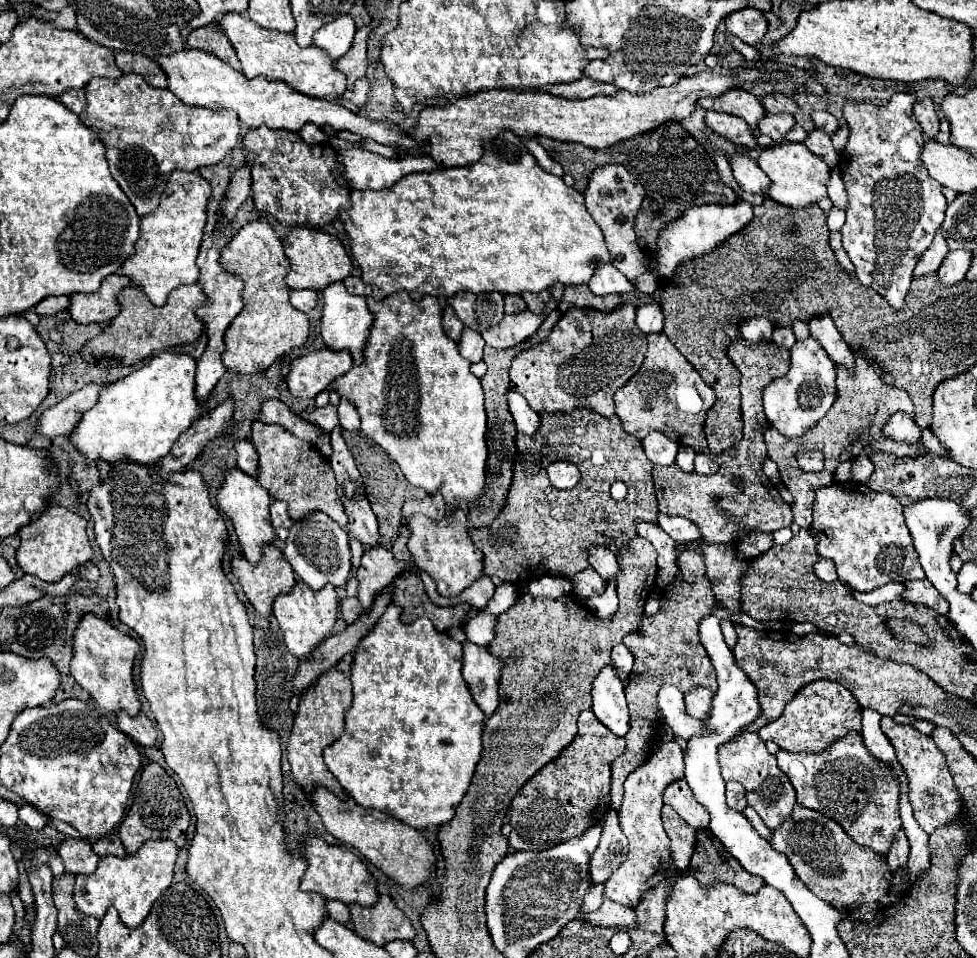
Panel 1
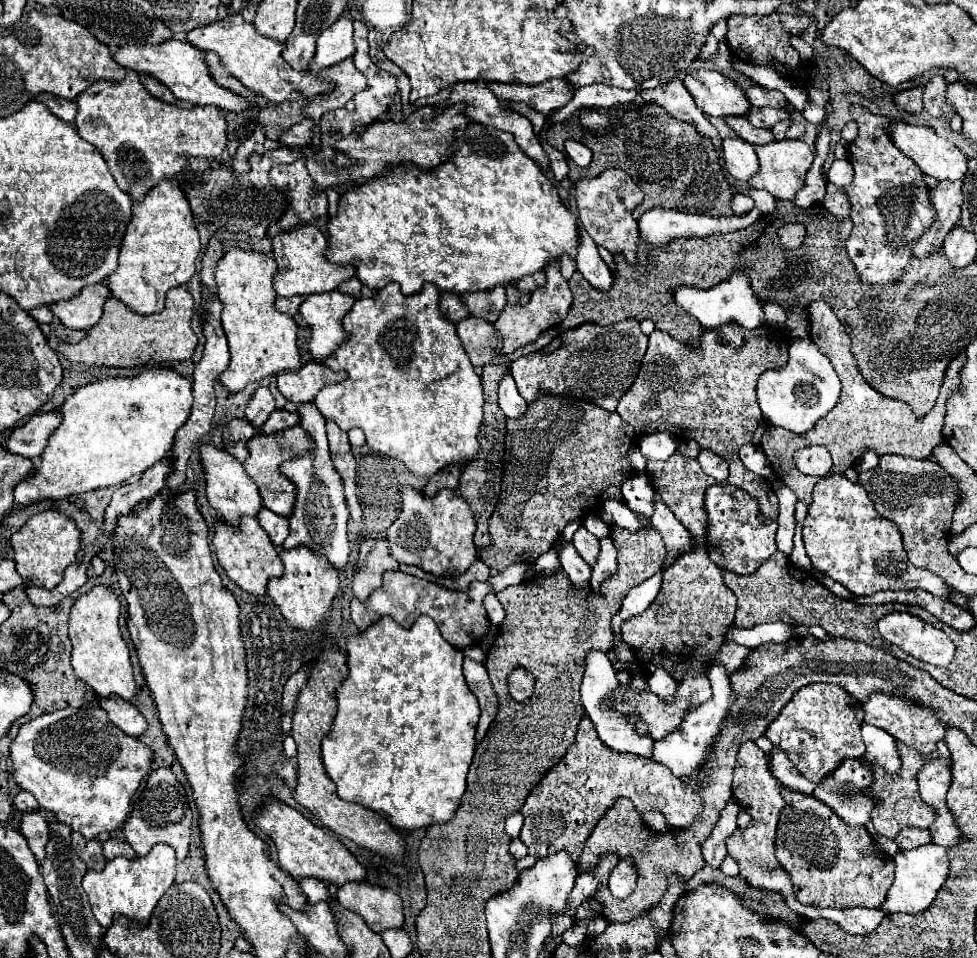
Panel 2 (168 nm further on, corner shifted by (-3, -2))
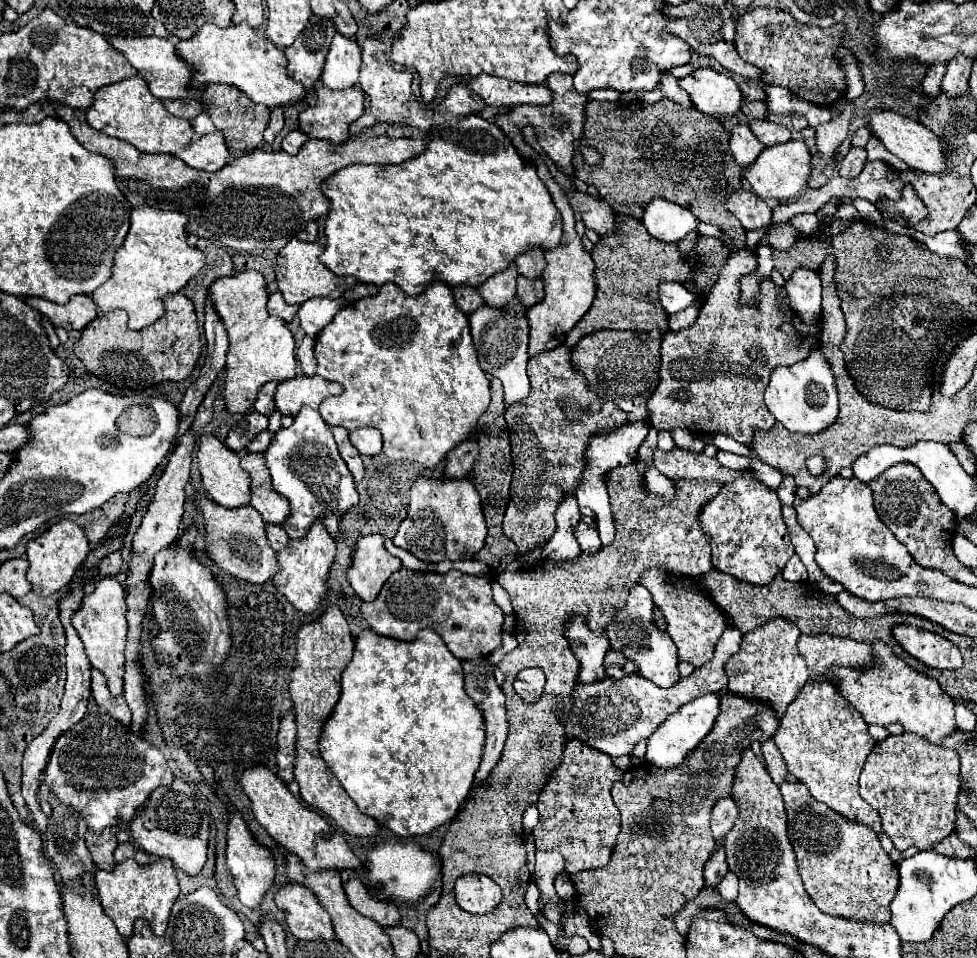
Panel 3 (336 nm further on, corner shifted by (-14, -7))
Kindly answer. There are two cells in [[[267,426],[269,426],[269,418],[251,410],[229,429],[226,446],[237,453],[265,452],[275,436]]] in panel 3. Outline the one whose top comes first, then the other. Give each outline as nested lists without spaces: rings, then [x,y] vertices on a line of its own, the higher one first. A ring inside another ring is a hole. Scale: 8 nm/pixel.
[[[251,410],[229,429],[226,436],[226,446],[233,452],[241,453],[241,451],[246,451],[251,439],[255,438],[255,435],[259,434],[259,432],[267,429],[267,426],[269,426],[269,418]]]
[[[265,429],[259,434],[255,435],[255,438],[251,439],[251,443],[248,443],[246,452],[265,452],[271,445],[272,439],[275,433]]]

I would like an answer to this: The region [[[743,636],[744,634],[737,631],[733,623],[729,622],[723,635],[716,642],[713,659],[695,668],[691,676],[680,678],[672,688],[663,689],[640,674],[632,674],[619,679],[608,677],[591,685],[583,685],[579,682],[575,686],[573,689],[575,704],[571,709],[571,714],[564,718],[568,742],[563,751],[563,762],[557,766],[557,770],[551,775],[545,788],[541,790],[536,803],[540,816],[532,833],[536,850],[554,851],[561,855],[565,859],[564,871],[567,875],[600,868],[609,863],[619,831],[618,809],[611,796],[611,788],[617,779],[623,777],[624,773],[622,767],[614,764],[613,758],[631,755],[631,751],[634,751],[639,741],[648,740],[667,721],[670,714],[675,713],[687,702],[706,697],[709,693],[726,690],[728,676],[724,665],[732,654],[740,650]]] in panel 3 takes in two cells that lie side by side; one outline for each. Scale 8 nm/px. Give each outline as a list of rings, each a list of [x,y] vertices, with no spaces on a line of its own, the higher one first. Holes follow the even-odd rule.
[[[729,622],[716,642],[713,659],[695,668],[691,676],[680,678],[672,688],[663,689],[640,674],[619,679],[608,677],[591,685],[579,682],[573,689],[575,704],[571,714],[564,718],[567,739],[581,740],[592,746],[592,749],[601,750],[613,758],[631,755],[636,744],[655,734],[667,721],[667,717],[679,710],[679,707],[696,698],[706,697],[709,693],[726,690],[728,676],[724,665],[732,654],[740,650],[743,636],[744,634]]]
[[[571,739],[565,745],[563,762],[557,766],[557,770],[539,794],[536,807],[540,818],[532,835],[536,850],[554,851],[565,859],[564,871],[567,875],[600,868],[609,863],[619,831],[618,809],[611,796],[611,788],[617,779],[623,777],[623,773],[622,767],[614,764],[613,757],[601,750],[592,749],[592,746],[588,746],[581,740]]]

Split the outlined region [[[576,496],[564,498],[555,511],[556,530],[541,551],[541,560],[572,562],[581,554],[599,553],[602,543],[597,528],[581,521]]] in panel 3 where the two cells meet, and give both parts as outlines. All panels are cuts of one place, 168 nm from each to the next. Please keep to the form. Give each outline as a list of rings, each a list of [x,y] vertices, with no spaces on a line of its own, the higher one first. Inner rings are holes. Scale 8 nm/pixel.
[[[576,496],[564,498],[555,511],[556,530],[541,551],[541,560],[549,562],[572,562],[583,554],[575,538],[575,527],[581,522],[581,512]]]
[[[581,521],[575,527],[575,538],[579,541],[579,547],[581,547],[584,554],[593,555],[599,553],[600,547],[602,547],[597,528],[588,526],[585,522]]]

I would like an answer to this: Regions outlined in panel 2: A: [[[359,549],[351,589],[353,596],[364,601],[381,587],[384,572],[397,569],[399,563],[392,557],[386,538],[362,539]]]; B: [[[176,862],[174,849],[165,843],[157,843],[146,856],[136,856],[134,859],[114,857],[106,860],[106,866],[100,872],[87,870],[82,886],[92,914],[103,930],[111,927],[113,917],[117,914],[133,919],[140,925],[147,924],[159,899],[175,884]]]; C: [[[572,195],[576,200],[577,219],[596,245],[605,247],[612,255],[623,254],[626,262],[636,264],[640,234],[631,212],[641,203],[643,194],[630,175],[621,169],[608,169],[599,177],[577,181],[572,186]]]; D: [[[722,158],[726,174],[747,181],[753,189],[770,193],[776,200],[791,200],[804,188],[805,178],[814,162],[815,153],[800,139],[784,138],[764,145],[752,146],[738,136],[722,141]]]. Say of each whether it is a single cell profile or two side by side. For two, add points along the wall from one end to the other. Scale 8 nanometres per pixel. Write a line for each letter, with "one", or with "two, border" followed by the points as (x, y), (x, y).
A: one
B: one
C: one
D: two, border (754, 146), (758, 170), (748, 181)

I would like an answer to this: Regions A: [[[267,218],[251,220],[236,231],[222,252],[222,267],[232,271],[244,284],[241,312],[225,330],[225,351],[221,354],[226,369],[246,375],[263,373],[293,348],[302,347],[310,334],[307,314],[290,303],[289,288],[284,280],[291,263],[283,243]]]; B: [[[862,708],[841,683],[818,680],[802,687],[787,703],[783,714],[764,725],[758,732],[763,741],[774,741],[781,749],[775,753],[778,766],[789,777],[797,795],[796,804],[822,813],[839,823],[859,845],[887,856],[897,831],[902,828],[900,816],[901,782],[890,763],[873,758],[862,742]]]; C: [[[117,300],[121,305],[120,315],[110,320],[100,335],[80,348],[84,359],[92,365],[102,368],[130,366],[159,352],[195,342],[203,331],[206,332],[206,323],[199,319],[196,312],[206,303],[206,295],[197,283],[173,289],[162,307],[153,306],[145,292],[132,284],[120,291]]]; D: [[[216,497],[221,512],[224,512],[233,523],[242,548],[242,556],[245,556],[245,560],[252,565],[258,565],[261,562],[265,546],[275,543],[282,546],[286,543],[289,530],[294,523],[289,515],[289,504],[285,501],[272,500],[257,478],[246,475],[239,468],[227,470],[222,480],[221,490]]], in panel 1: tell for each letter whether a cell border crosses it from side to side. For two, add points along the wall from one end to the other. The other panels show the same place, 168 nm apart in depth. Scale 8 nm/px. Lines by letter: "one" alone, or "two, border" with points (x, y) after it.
A: one
B: two, border (859, 731), (850, 730), (816, 753), (781, 749)
C: one
D: two, border (272, 500), (269, 504), (269, 521), (276, 535), (276, 542)

